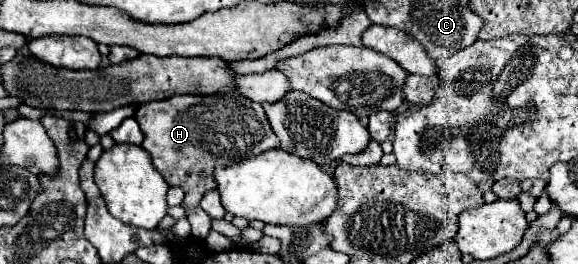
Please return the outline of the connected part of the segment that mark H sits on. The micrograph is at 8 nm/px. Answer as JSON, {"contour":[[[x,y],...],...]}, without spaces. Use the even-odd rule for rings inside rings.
{"contour":[[[239,92],[187,94],[147,102],[137,108],[135,120],[141,126],[145,150],[151,154],[157,172],[169,186],[177,186],[185,192],[181,206],[187,212],[191,236],[195,240],[205,240],[211,230],[211,218],[201,209],[200,202],[207,190],[215,188],[213,168],[229,166],[279,146],[263,106],[243,98]]]}

